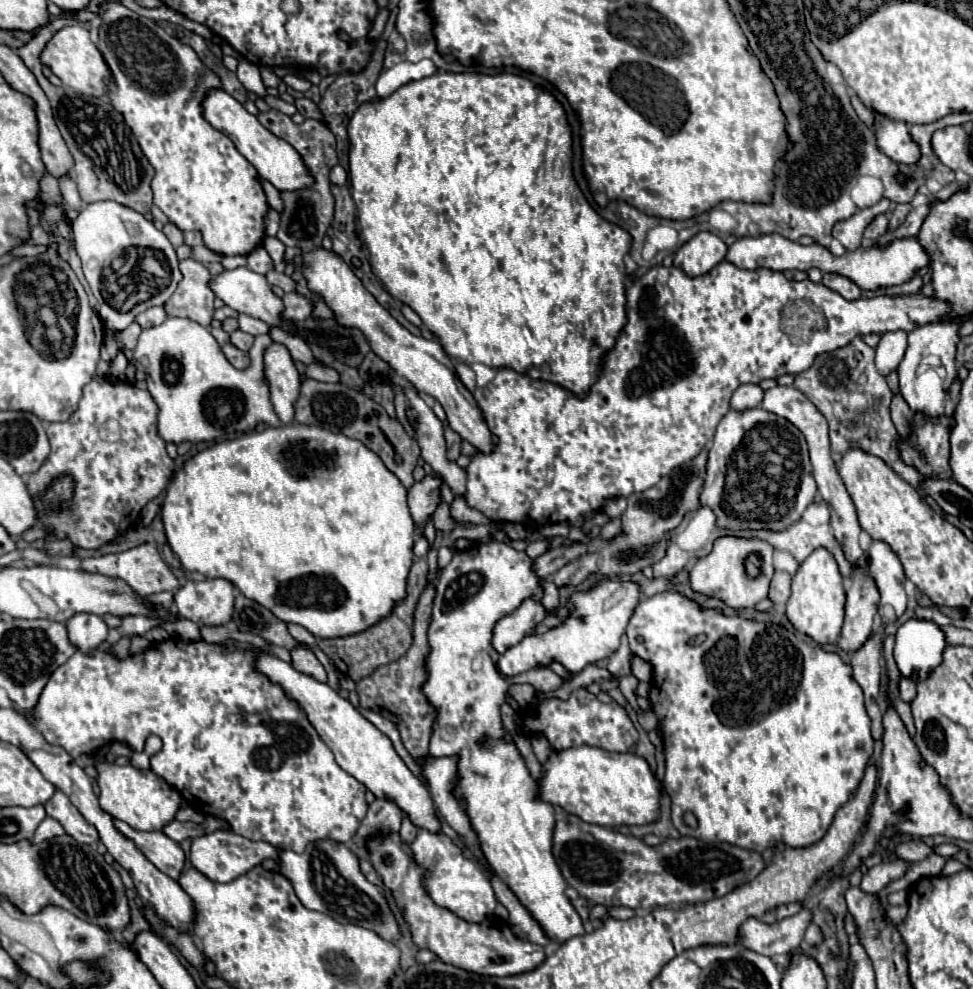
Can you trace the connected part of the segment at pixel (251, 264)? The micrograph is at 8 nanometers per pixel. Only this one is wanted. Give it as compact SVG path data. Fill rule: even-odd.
M260 246L248 254L248 268L258 272L258 274L266 274L268 270L274 268L274 262L272 262L270 254L266 252L266 248Z

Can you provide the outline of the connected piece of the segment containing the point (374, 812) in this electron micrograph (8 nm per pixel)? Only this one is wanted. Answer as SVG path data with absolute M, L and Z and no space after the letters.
M376 798L370 808L366 818L362 820L356 836L354 836L354 852L362 858L366 858L366 838L372 836L374 832L396 832L400 830L400 820L402 820L404 812L400 810L400 806L396 802L390 800L380 800Z

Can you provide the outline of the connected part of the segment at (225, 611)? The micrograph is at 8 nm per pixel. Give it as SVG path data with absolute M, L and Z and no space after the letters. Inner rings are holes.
M188 580L176 594L174 604L186 620L200 626L220 626L232 618L234 586L228 580Z

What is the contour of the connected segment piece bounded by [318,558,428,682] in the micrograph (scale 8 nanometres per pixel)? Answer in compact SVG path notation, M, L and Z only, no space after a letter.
M416 558L412 568L410 568L408 580L406 580L406 596L394 604L392 612L386 618L376 622L368 630L352 634L352 636L344 636L344 638L318 640L318 646L326 652L326 656L334 662L334 666L342 674L346 674L354 682L358 682L358 680L370 676L378 666L388 664L392 660L398 660L410 648L410 642L412 642L412 614L414 614L414 606L418 602L418 596L422 594L422 590L426 586L426 572L428 572L426 560Z

